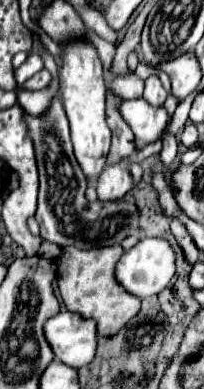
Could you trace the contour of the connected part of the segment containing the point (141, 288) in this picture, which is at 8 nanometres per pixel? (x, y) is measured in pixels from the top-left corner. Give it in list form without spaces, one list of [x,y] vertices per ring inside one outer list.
[[[143,238],[121,256],[115,276],[119,284],[123,284],[123,288],[137,298],[149,298],[153,294],[159,294],[175,276],[175,250],[165,238]]]

